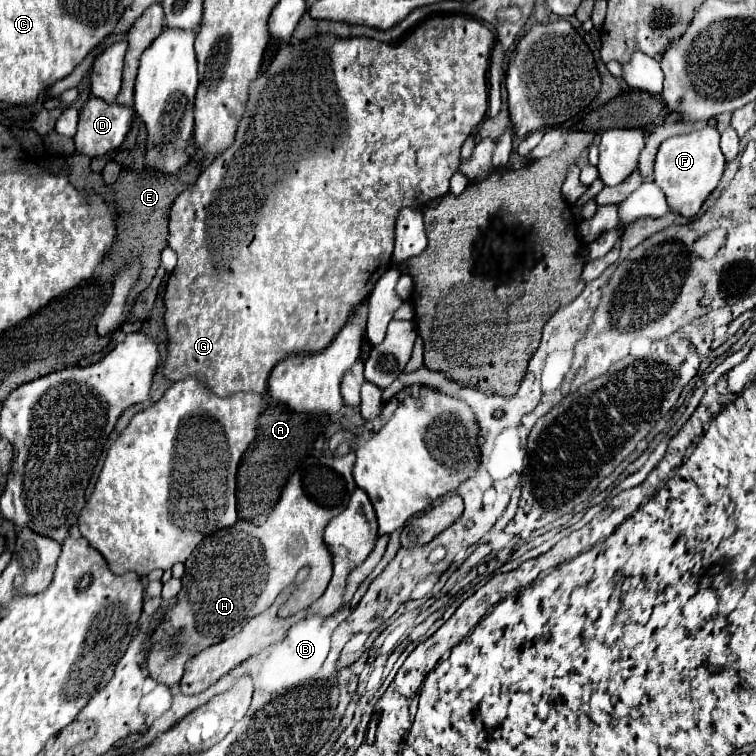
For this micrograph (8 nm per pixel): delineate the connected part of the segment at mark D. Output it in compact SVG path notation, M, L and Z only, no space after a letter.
M90 97L80 111L78 131L74 135L76 151L98 157L116 149L132 127L132 113L128 105Z

